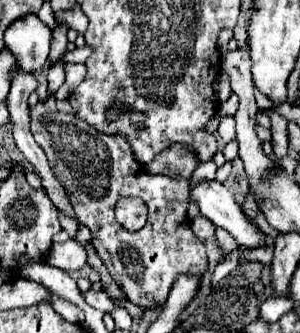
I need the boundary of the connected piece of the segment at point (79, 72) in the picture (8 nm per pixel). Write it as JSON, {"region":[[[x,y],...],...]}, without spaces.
{"region":[[[64,63],[66,69],[66,83],[56,91],[56,99],[68,99],[70,93],[84,81],[86,77],[86,65],[84,63]]]}

